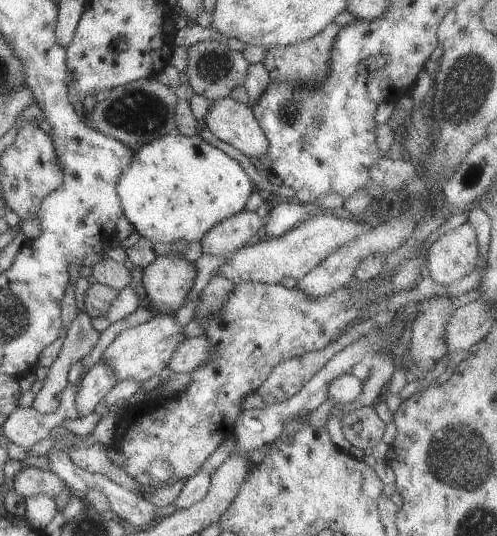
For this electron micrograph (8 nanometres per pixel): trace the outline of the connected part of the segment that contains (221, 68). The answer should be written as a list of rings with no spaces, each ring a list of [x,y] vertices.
[[[214,39],[198,41],[187,48],[187,53],[185,72],[188,75],[188,82],[196,94],[213,102],[228,97],[234,87],[245,84],[249,62],[244,58],[242,51],[230,49],[226,42]]]

